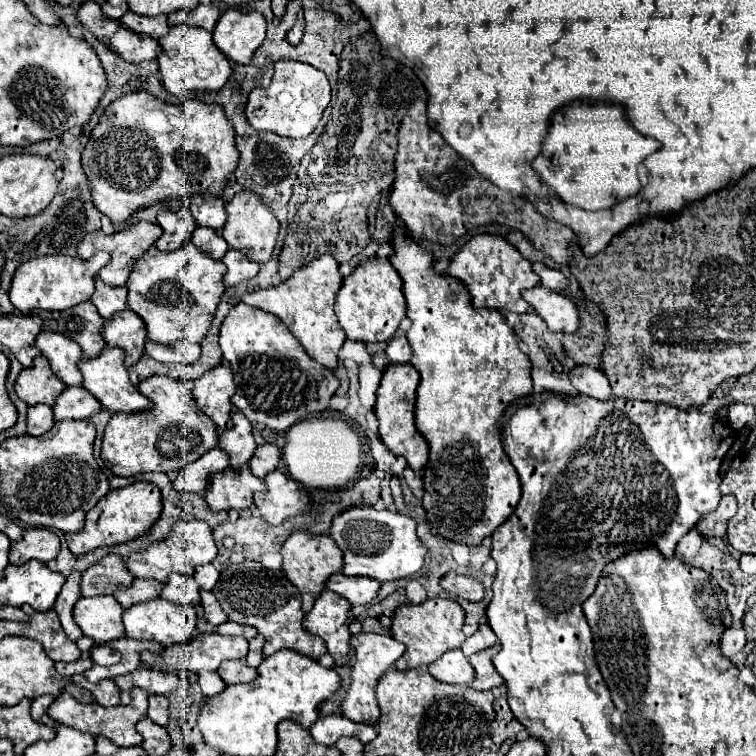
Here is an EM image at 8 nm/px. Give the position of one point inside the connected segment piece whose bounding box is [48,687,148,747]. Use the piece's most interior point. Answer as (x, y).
(118, 723)

